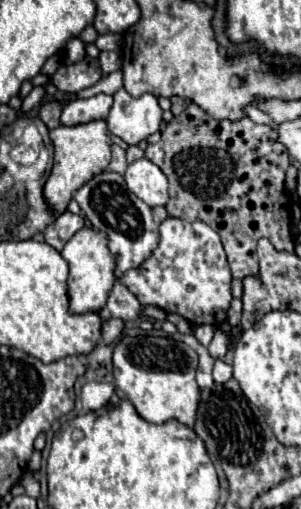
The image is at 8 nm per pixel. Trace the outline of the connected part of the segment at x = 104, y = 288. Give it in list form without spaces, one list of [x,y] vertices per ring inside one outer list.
[[[94,228],[78,230],[62,248],[62,258],[70,264],[68,276],[68,296],[70,296],[70,310],[76,314],[102,310],[106,306],[108,294],[116,282],[116,256],[108,248],[108,236]]]

